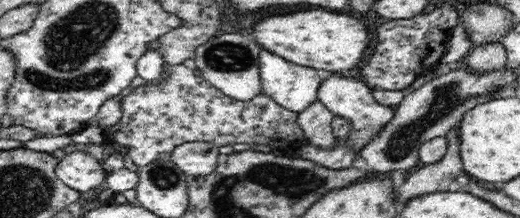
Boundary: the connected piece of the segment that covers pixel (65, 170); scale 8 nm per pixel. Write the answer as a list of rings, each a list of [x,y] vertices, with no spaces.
[[[77,150],[59,161],[56,174],[69,188],[83,193],[105,185],[107,171],[91,154]]]

